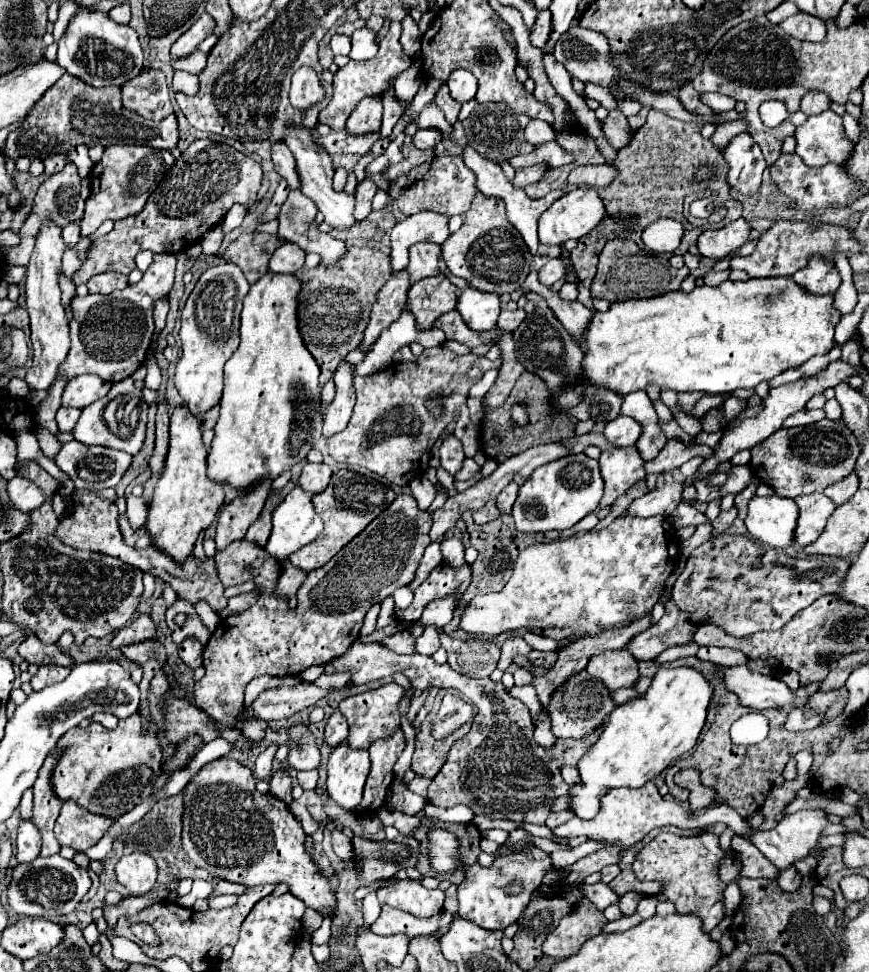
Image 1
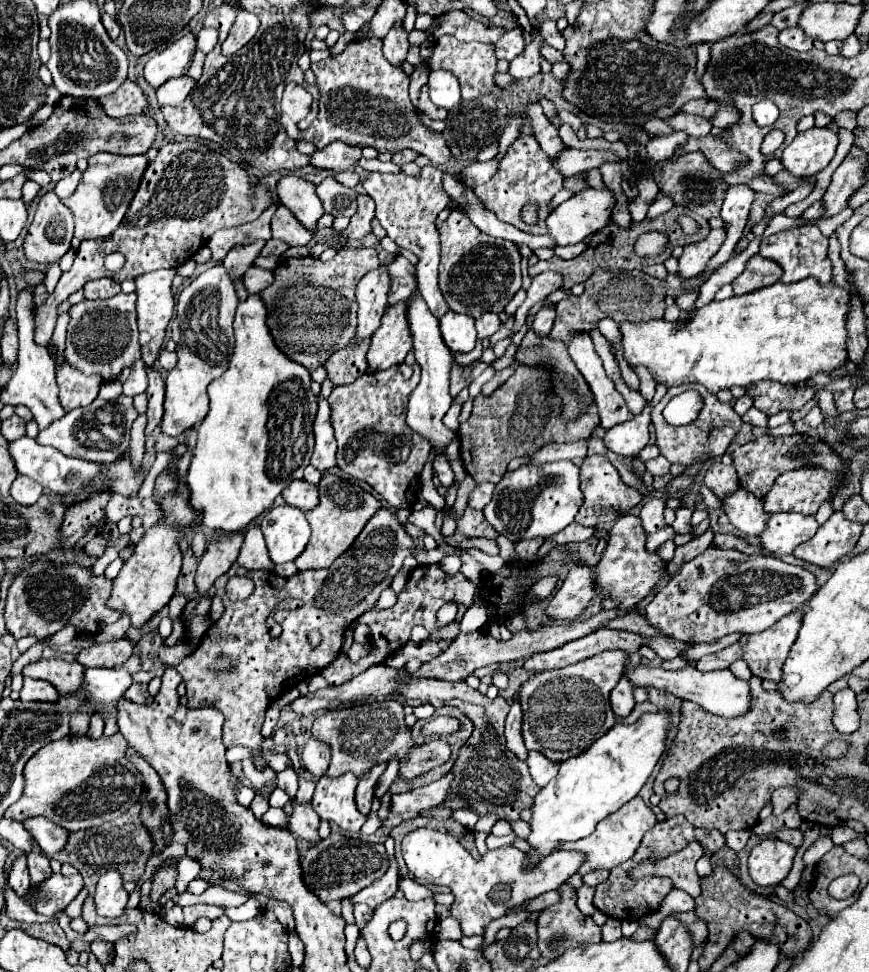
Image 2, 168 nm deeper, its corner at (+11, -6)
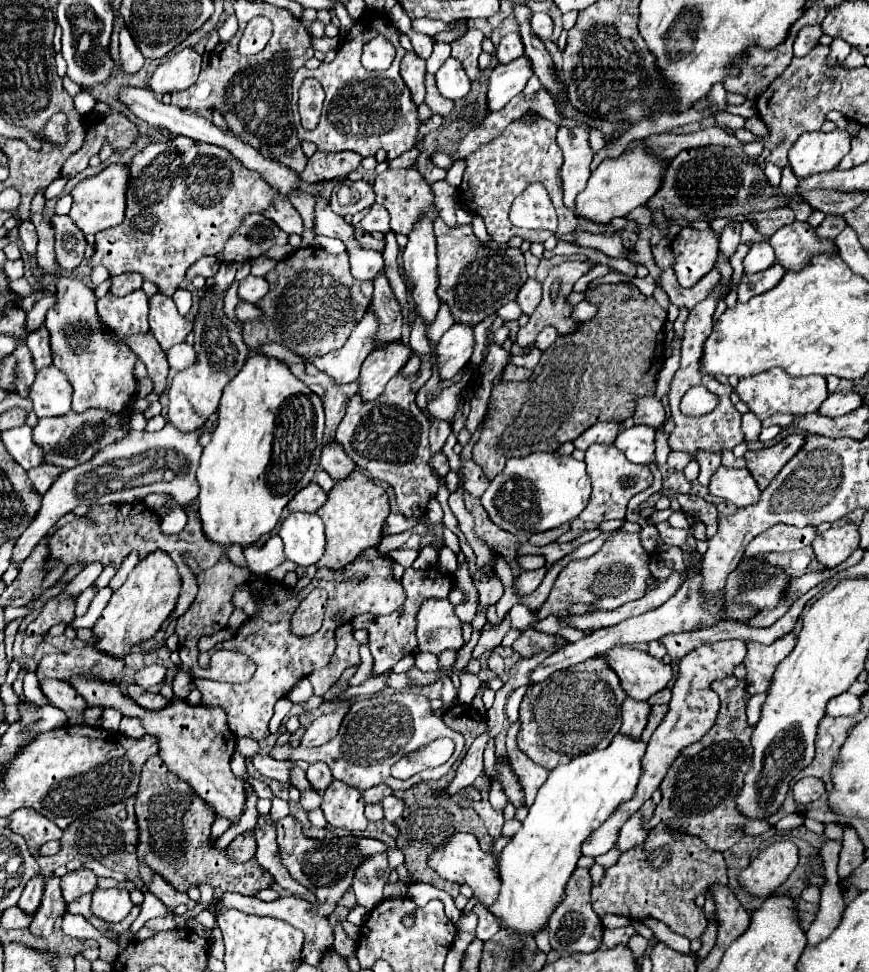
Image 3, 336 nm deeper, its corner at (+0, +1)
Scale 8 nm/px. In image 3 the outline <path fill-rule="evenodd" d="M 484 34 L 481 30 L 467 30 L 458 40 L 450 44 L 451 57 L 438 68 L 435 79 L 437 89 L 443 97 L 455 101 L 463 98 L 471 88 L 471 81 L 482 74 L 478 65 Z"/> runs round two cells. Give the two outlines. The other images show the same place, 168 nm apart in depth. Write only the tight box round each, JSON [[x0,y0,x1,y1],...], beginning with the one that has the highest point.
[[450,29,484,81],[434,58,470,101]]

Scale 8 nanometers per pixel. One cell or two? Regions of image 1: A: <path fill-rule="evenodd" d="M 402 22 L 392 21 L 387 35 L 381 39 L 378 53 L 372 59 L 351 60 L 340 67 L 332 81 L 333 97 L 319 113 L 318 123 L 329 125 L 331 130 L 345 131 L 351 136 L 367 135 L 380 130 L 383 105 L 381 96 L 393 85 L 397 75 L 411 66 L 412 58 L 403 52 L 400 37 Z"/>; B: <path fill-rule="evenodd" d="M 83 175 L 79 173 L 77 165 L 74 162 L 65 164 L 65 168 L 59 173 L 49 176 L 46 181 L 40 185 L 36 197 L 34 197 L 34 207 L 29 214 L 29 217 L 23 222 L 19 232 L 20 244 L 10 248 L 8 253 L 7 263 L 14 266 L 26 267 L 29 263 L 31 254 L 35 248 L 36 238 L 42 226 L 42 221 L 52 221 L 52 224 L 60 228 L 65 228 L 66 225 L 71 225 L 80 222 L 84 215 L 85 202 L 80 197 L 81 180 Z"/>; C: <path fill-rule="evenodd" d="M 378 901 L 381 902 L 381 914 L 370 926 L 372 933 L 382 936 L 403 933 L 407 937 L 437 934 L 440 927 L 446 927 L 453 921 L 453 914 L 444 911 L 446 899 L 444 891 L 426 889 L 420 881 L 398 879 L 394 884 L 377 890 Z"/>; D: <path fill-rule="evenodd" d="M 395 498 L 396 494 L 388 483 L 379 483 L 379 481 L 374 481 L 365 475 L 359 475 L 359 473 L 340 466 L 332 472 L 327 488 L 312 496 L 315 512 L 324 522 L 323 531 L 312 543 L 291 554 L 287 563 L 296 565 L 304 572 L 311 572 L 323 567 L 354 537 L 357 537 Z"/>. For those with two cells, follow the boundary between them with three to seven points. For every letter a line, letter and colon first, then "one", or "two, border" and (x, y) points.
A: two, border (380, 97), (378, 95), (365, 96), (346, 119), (345, 128)
B: one
C: two, border (381, 903), (385, 902), (394, 908), (417, 917), (429, 917), (441, 910), (443, 911)
D: one

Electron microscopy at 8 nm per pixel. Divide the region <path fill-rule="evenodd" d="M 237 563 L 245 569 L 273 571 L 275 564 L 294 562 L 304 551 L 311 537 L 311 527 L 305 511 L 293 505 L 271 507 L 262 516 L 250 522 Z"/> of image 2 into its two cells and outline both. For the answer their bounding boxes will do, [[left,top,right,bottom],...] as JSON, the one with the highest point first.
[[259,504,311,564],[237,516,275,571]]

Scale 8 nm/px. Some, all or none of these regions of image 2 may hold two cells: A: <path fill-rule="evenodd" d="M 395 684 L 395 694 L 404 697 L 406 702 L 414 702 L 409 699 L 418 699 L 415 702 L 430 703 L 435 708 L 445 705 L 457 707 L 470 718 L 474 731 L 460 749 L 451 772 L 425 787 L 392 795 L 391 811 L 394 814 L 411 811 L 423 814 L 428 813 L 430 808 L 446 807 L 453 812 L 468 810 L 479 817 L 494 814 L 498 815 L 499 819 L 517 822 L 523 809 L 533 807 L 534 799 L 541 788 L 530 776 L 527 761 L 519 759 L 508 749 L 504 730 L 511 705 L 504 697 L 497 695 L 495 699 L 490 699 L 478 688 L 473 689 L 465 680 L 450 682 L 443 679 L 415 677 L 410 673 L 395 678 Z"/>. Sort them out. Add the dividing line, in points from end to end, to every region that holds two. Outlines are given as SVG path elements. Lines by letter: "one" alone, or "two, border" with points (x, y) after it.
A: two, border (452, 772), (451, 783), (446, 794), (436, 807)

